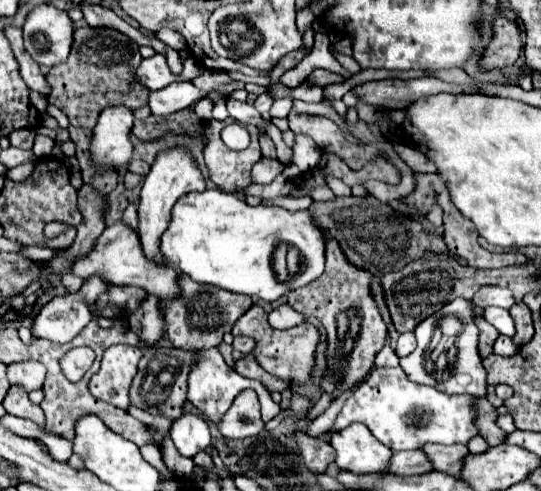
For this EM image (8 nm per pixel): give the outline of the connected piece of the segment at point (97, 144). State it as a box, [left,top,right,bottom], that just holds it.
[90,105,134,169]

